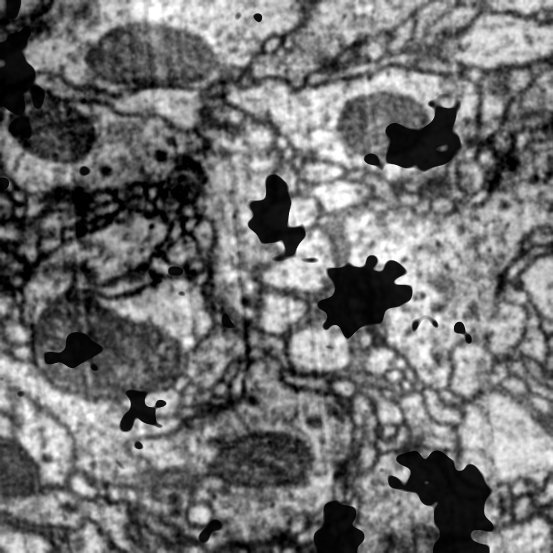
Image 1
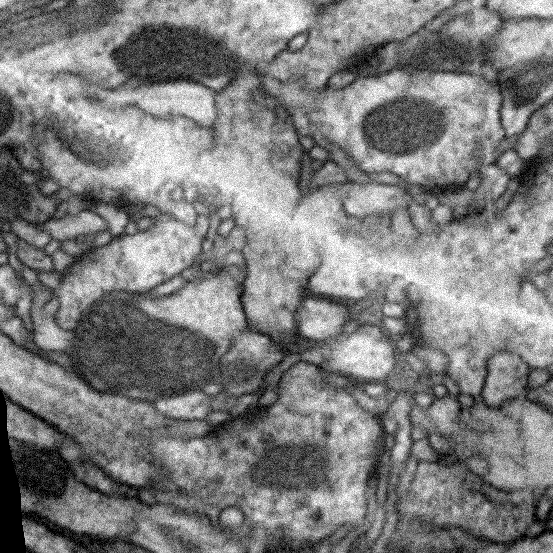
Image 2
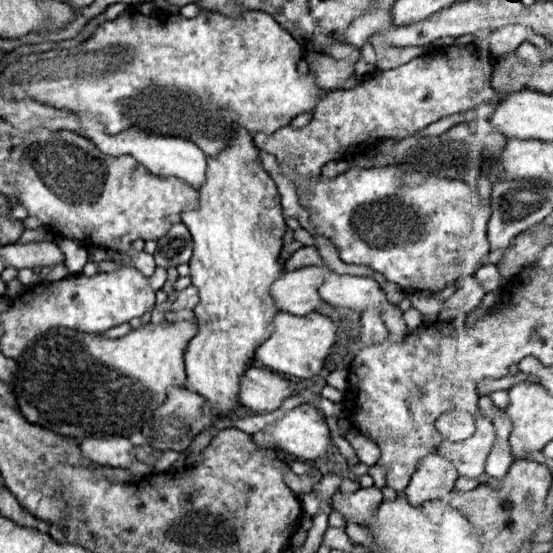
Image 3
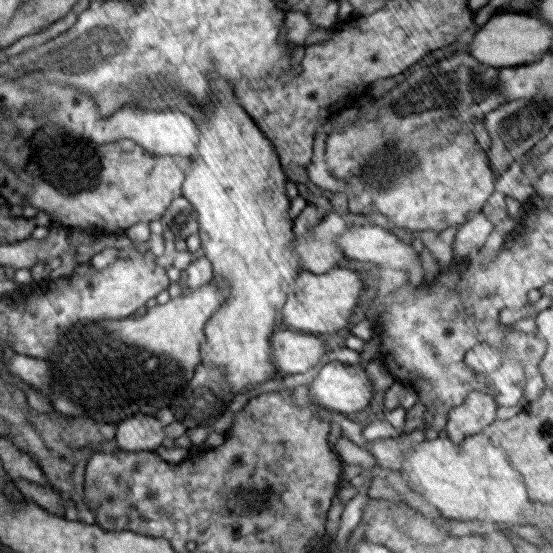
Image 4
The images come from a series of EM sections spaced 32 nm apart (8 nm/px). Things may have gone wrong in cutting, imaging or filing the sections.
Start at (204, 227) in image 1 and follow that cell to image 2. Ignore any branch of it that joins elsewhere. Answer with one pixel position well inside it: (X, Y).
(236, 241)

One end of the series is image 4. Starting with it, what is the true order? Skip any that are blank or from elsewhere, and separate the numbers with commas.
4, 3, 2, 1

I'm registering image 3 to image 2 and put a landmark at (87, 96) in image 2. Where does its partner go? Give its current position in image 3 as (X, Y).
(85, 136)

